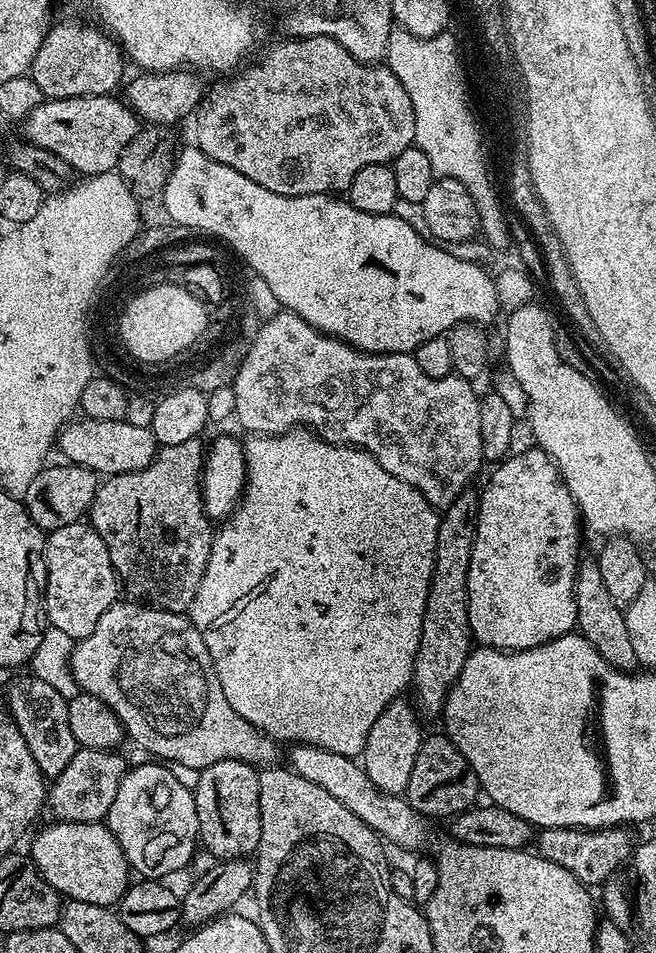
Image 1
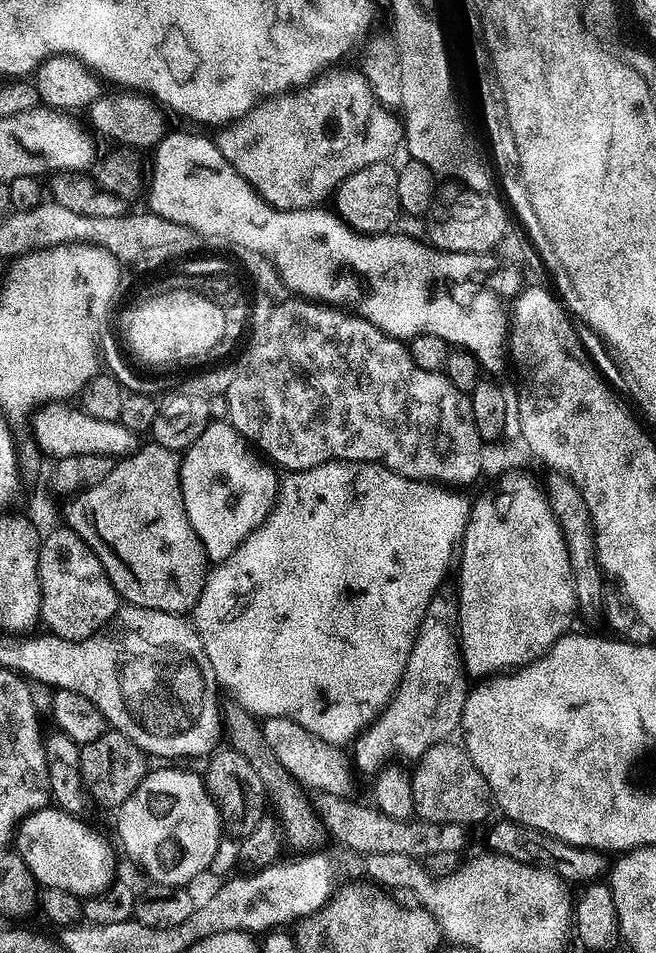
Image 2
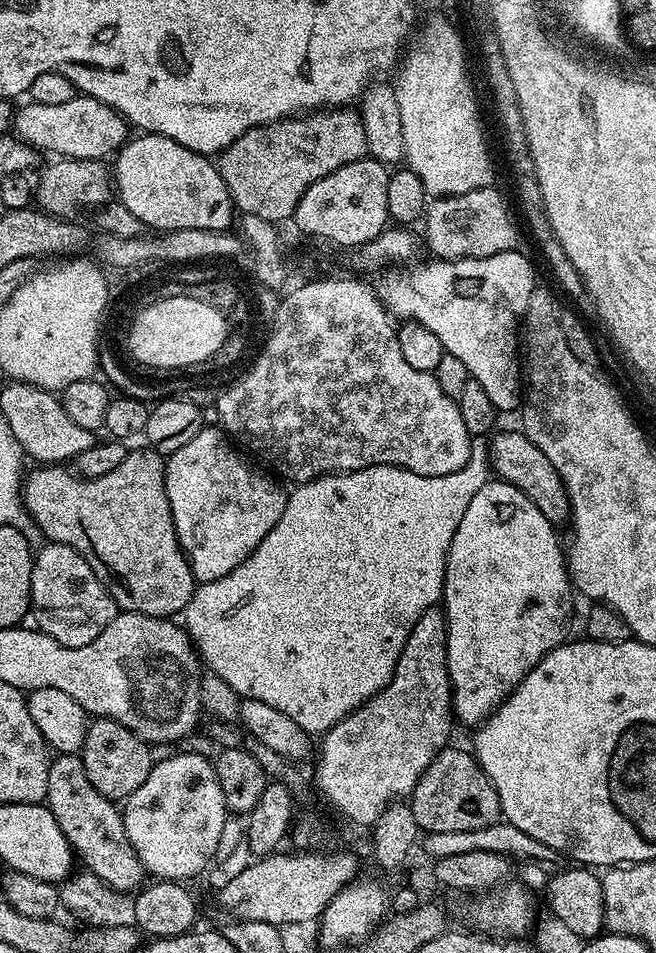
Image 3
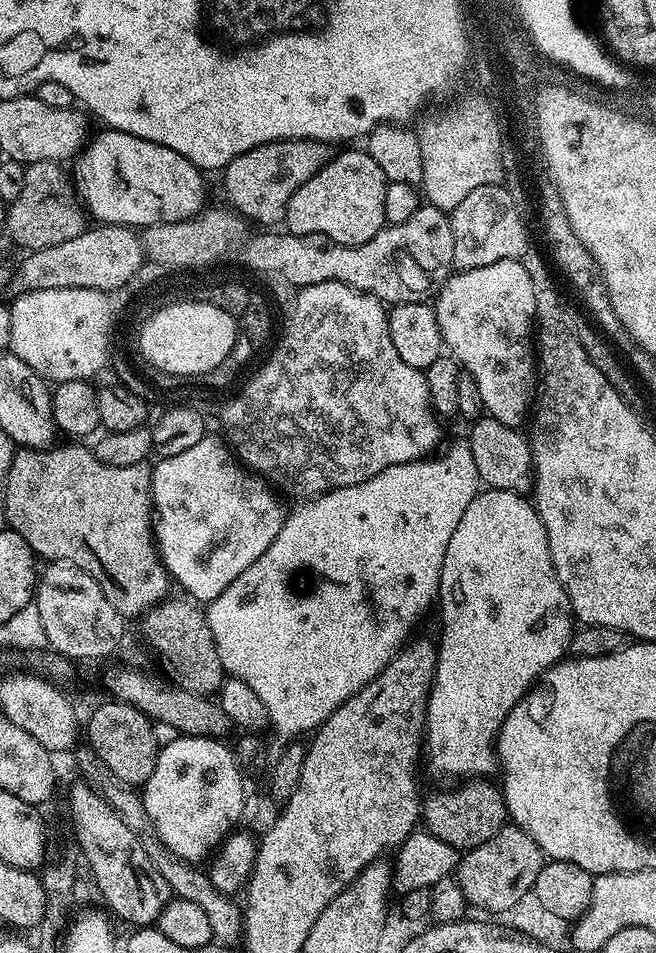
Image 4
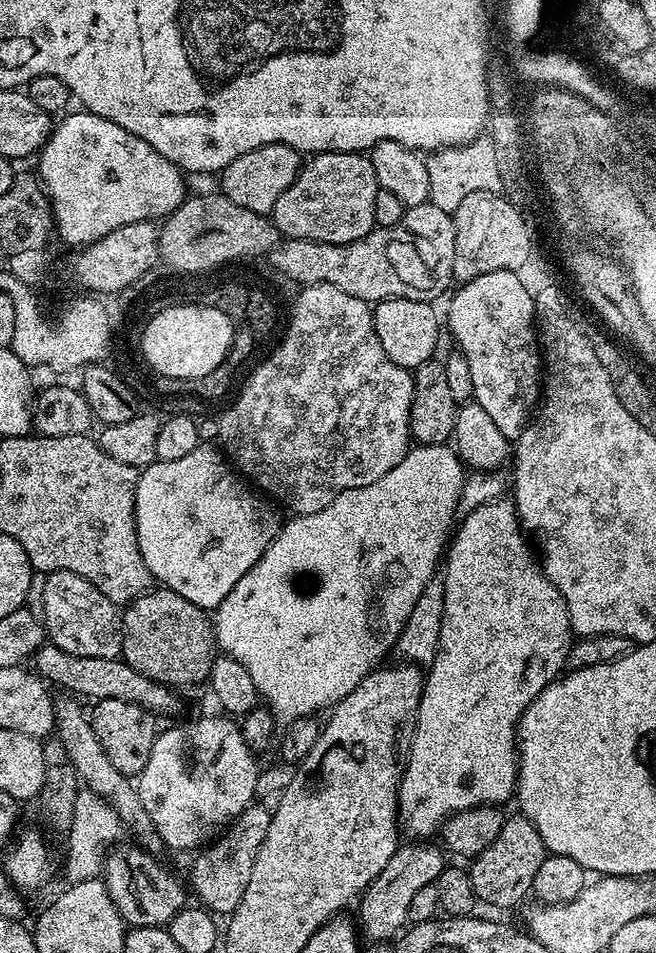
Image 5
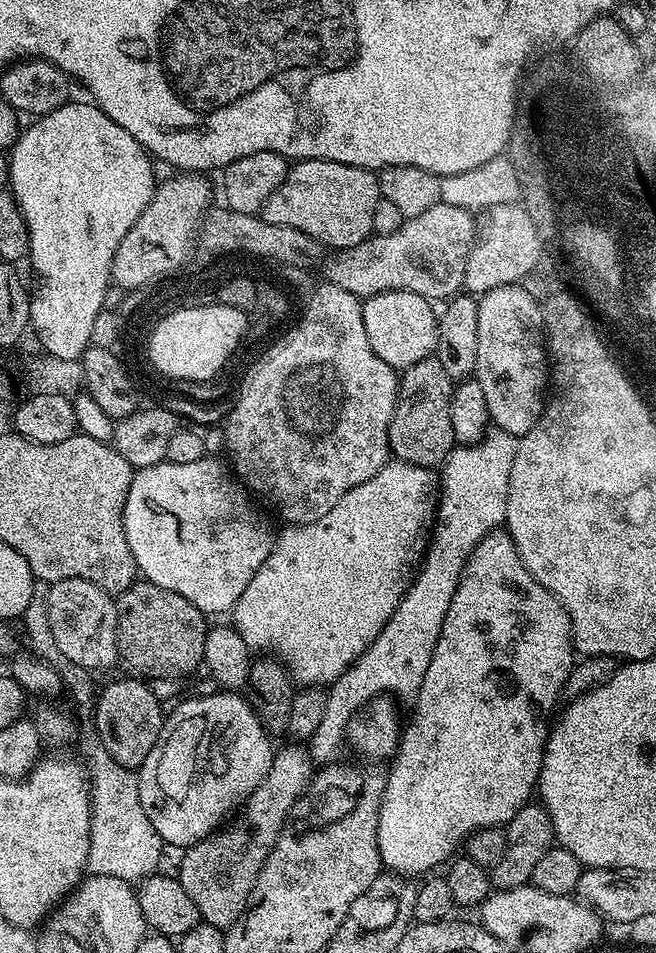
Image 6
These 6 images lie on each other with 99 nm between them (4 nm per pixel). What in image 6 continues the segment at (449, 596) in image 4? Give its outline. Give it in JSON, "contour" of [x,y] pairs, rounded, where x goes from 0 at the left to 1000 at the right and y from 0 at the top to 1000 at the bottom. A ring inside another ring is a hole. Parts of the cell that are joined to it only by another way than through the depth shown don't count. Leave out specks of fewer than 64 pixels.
{"contour":[[[758,556],[735,565],[735,569],[729,569],[718,586],[710,590],[707,601],[703,602],[698,615],[692,619],[692,627],[686,627],[686,640],[680,640],[680,648],[674,653],[674,665],[668,665],[668,674],[662,678],[662,690],[655,690],[649,711],[643,711],[643,720],[627,740],[628,752],[623,756],[620,752],[614,761],[610,782],[605,783],[604,791],[595,799],[598,807],[588,810],[585,835],[579,839],[576,888],[579,906],[593,916],[636,921],[634,919],[645,920],[669,912],[665,910],[671,906],[675,908],[697,897],[695,889],[700,886],[703,889],[715,877],[736,869],[773,867],[784,858],[784,854],[790,854],[790,850],[796,850],[796,846],[813,838],[820,827],[823,805],[829,799],[829,780],[835,776],[838,757],[849,746],[848,738],[854,735],[854,726],[857,730],[861,725],[873,696],[875,681],[869,648],[851,632],[851,627],[845,627],[845,623],[838,623],[838,619],[828,617],[811,605],[808,598],[796,594],[796,586],[784,569],[774,563],[773,557]]]}

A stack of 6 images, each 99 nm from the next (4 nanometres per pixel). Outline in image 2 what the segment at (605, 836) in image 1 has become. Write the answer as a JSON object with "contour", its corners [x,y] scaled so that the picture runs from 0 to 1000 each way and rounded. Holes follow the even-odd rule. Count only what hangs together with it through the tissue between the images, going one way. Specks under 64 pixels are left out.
{"contour":[[[762,858],[762,861],[752,867],[744,875],[742,889],[771,900],[784,900],[790,905],[803,907],[819,907],[822,911],[835,911],[846,919],[873,929],[878,927],[884,928],[883,930],[895,930],[913,924],[930,911],[930,902],[922,895],[907,894],[902,890],[883,890],[873,886],[864,886],[851,879],[834,877],[826,871],[814,871],[808,867],[788,865],[785,860],[773,858]]]}

